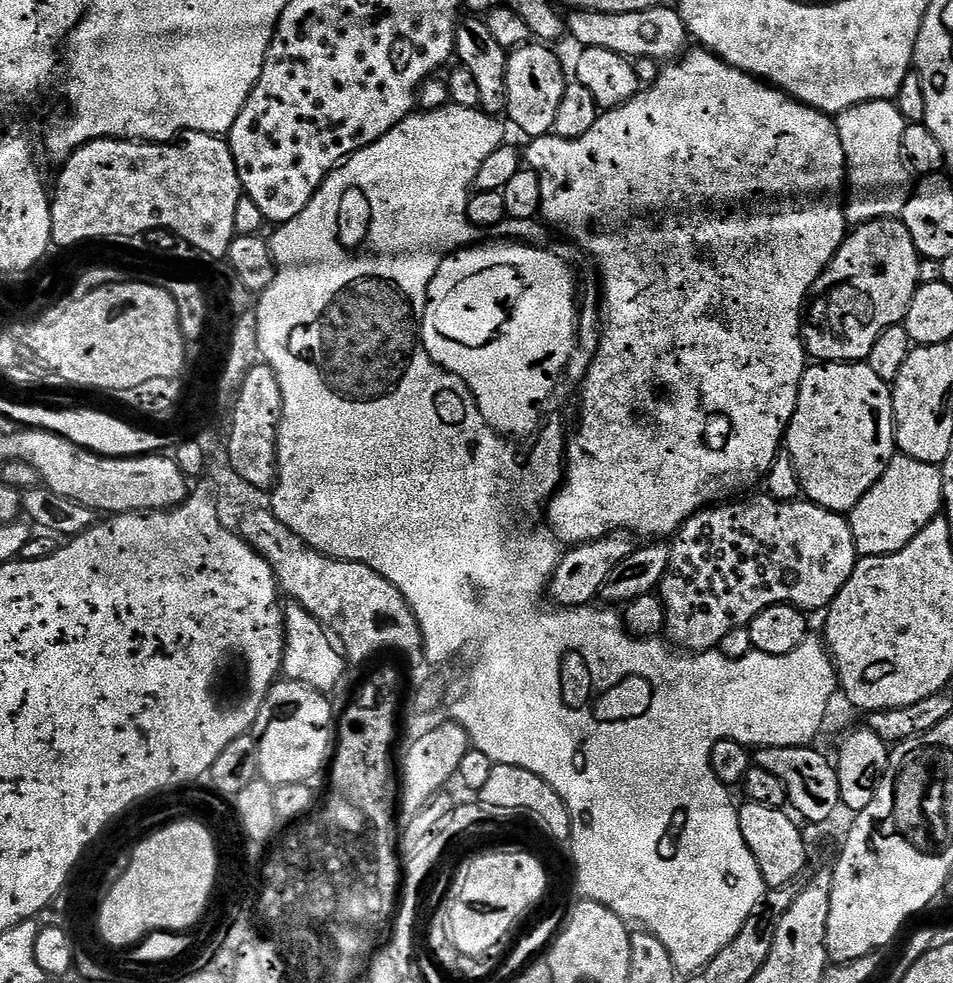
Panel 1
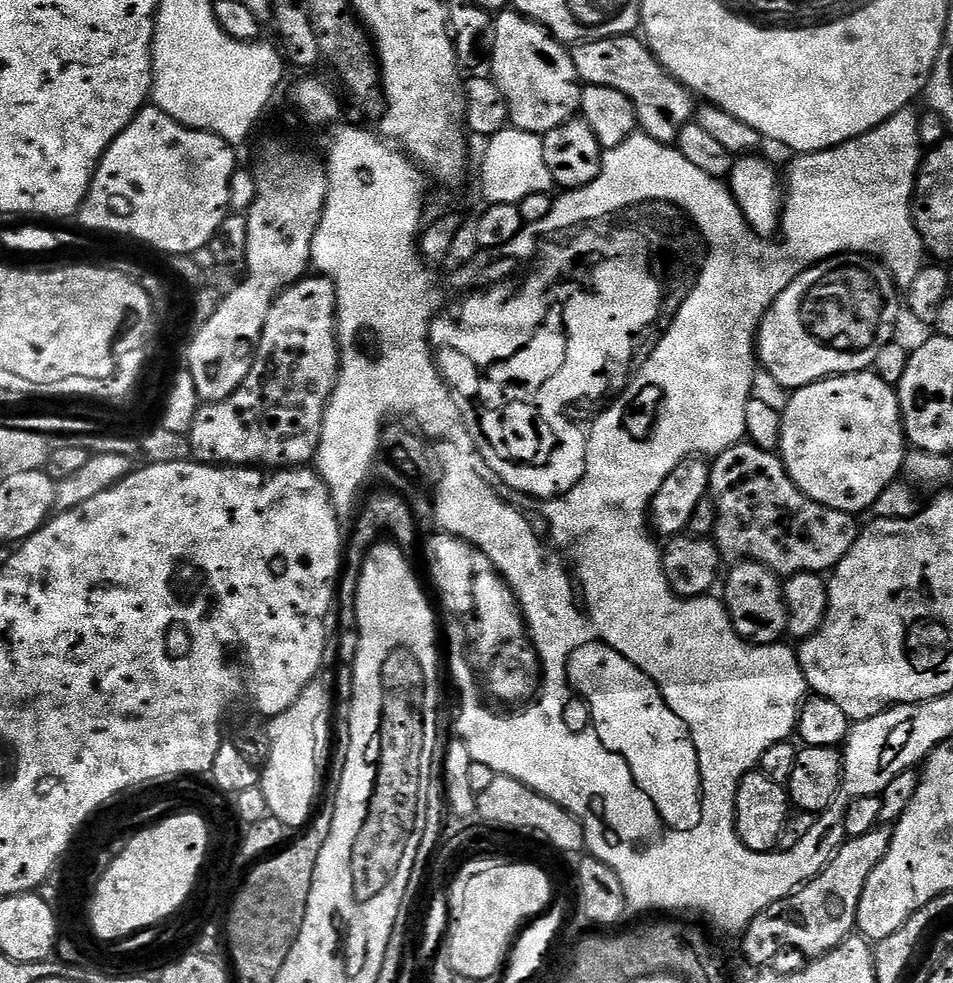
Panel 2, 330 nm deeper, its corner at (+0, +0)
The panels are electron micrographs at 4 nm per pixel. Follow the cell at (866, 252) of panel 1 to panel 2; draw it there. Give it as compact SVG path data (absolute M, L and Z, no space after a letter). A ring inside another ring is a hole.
M863 254L833 256L811 268L790 282L760 322L758 333L758 360L772 375L776 384L787 390L805 388L830 376L848 376L852 372L866 372L875 365L878 350L893 343L896 319L902 310L902 300L896 297L898 285L892 273L879 260Z

